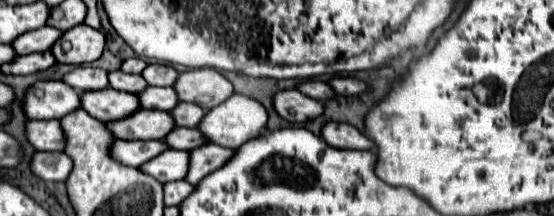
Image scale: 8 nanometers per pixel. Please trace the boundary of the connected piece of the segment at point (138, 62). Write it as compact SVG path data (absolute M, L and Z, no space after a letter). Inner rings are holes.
M134 57L134 59L126 59L124 63L122 63L122 71L124 73L142 73L144 69L146 69L146 61L144 59L138 59L138 57Z

